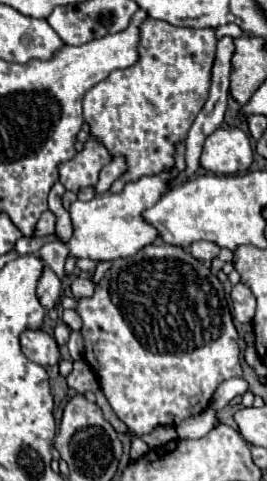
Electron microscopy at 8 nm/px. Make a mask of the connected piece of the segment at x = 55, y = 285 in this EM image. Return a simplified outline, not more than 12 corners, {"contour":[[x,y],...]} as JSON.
{"contour":[[45,267],[37,285],[39,303],[53,309],[61,295],[61,281]]}

